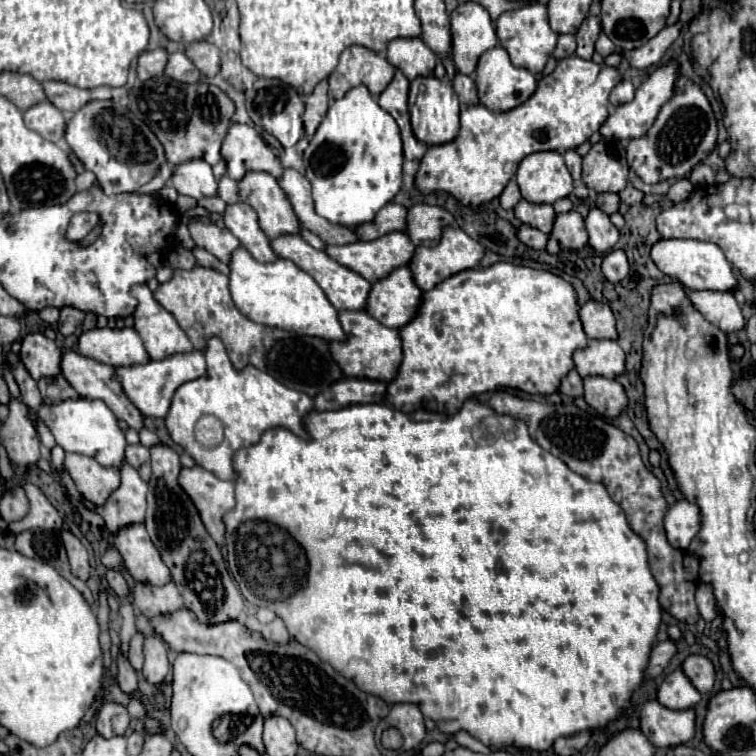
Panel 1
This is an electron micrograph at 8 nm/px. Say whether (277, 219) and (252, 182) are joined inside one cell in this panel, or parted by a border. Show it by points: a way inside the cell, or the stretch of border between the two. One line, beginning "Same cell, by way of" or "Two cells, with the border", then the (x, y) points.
Same cell, by way of (265, 198)

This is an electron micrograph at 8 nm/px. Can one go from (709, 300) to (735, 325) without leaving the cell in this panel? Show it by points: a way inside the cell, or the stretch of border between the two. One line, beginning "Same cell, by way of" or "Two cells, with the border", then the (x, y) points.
Same cell, by way of (735, 324)

